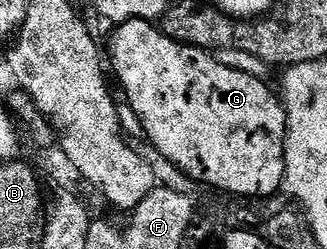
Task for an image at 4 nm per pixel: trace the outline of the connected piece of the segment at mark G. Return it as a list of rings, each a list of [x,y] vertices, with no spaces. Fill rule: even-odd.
[[[136,18],[135,20],[127,20],[126,22],[120,23],[116,27],[117,30],[113,34],[113,39],[109,42],[109,54],[107,50],[107,58],[113,61],[113,70],[117,73],[117,78],[121,81],[121,86],[125,89],[125,98],[129,101],[129,106],[133,109],[133,114],[135,117],[141,121],[141,126],[145,129],[144,137],[147,139],[148,143],[153,145],[155,148],[159,150],[163,154],[163,156],[167,156],[168,160],[178,166],[178,168],[182,169],[183,172],[187,174],[189,177],[193,177],[197,182],[204,184],[206,187],[214,186],[217,190],[226,190],[229,193],[229,196],[244,196],[246,198],[272,198],[274,195],[278,193],[277,189],[280,191],[282,189],[283,183],[285,181],[285,107],[278,95],[275,93],[274,87],[273,90],[269,87],[270,83],[268,81],[261,81],[256,79],[255,76],[249,76],[245,72],[235,71],[234,68],[223,67],[221,64],[217,64],[216,60],[213,59],[212,53],[208,50],[200,50],[199,48],[195,48],[194,46],[185,46],[181,42],[176,42],[175,40],[171,40],[168,36],[162,32],[153,22],[144,22],[143,20],[139,20]]]

